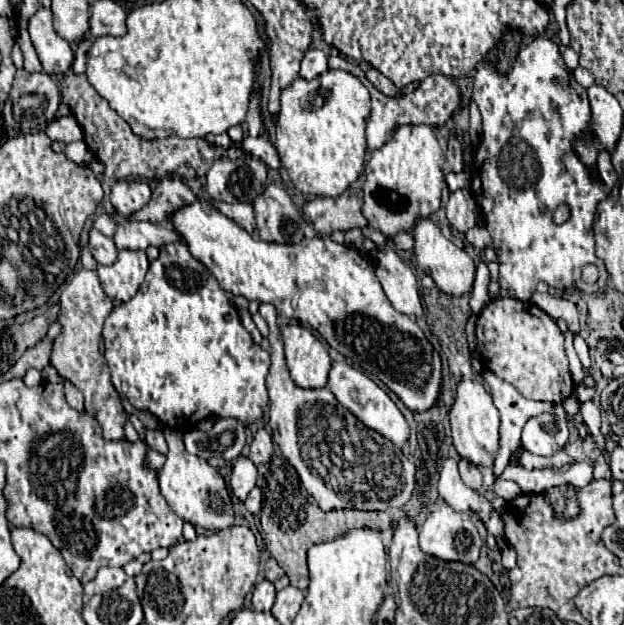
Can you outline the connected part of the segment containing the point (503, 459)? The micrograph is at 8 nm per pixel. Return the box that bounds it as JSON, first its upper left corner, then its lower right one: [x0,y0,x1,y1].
[483,372,555,476]

